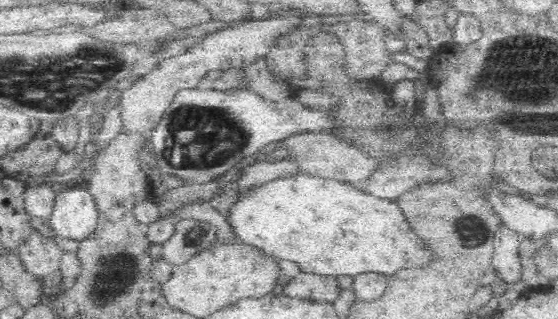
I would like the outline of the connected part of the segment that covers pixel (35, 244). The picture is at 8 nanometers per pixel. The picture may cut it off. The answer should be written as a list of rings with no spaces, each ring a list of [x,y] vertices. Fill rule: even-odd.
[[[34,230],[29,241],[19,247],[17,254],[23,267],[30,274],[41,279],[45,275],[58,273],[64,252],[63,247],[53,238],[47,238]]]

